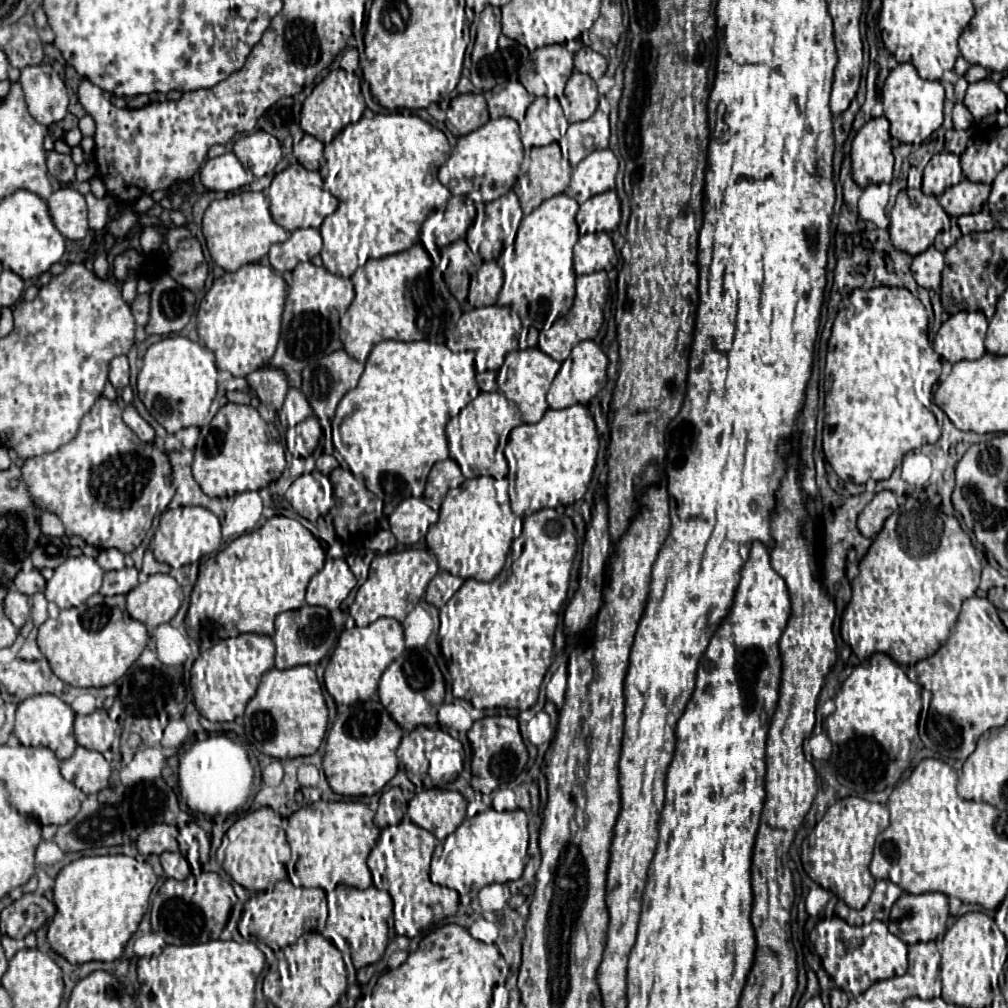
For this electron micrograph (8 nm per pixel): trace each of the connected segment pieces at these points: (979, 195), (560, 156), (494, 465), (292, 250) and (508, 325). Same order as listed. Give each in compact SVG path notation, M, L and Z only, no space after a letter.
M962 179L958 185L946 189L940 197L942 209L950 217L960 217L966 213L978 213L988 199L992 183L974 183L968 179Z
M566 133L558 143L550 143L548 147L534 147L530 157L532 157L532 163L525 160L524 154L520 173L518 173L518 179L523 175L528 175L528 181L526 183L518 181L518 185L516 185L516 193L518 193L518 199L520 199L524 213L530 213L532 209L536 209L544 199L550 199L552 195L563 193L571 181L571 171L574 168L570 165L570 143L568 143Z
M480 393L468 407L460 411L458 417L450 419L446 425L446 437L450 447L450 457L460 465L461 472L466 479L480 476L492 476L502 479L508 473L508 463L504 449L508 442L508 435L504 435L498 443L498 435L494 431L494 409L490 405L490 393Z
M296 229L284 243L276 243L270 249L268 259L276 271L284 273L292 271L298 263L316 257L320 249L322 249L322 237L318 229Z
M492 305L462 313L453 333L447 335L446 346L454 352L474 351L477 372L498 371L504 363L506 353L518 349L518 335L520 335L520 317L512 313L508 307Z

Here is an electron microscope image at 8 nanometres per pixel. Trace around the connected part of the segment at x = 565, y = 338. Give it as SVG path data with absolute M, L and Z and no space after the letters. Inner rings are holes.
M596 271L596 275L578 275L576 277L576 297L574 297L572 309L568 311L566 317L558 319L550 329L540 331L538 349L556 361L564 361L576 343L580 343L584 339L594 339L604 321L602 311L604 311L606 295L608 295L606 271Z

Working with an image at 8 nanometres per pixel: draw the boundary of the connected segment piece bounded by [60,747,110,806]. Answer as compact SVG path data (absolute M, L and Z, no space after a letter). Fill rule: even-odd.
M76 747L74 755L62 761L60 771L64 779L80 789L80 806L86 795L104 789L110 779L110 763L102 757L102 753L90 751L86 747Z

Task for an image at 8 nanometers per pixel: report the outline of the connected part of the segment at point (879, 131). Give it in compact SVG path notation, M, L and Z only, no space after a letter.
M882 115L866 121L852 141L852 177L860 187L890 183L894 155L890 145L890 121Z

